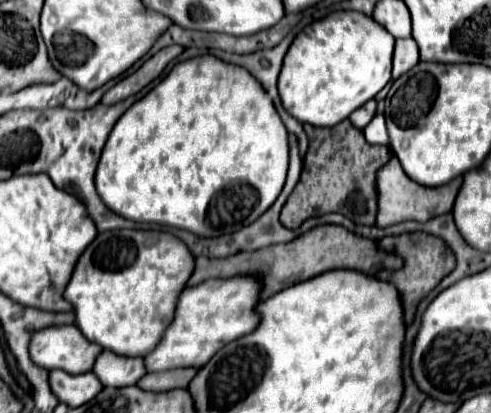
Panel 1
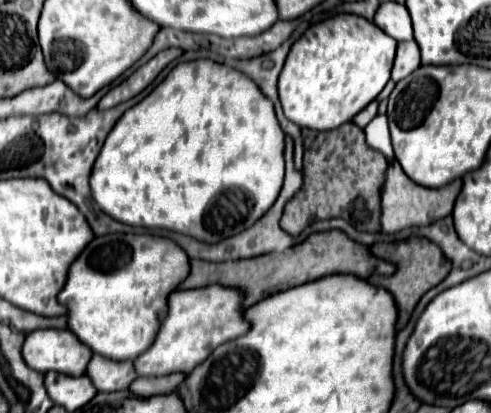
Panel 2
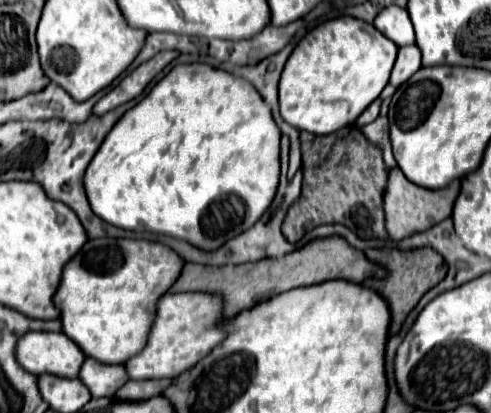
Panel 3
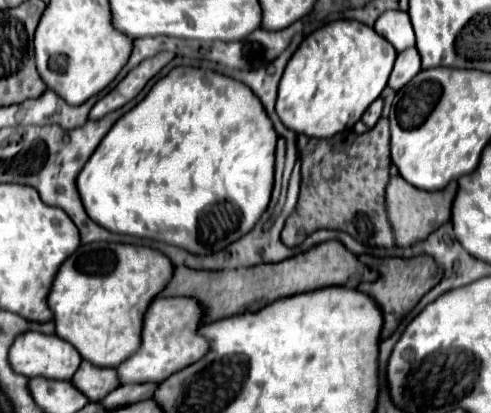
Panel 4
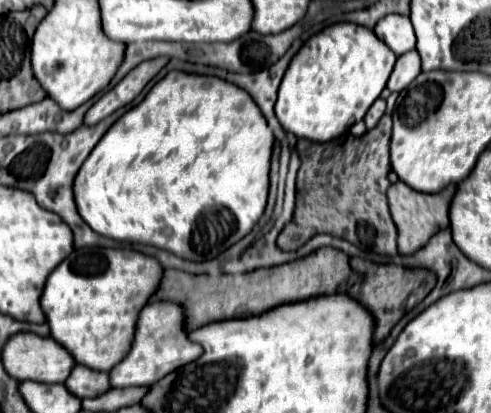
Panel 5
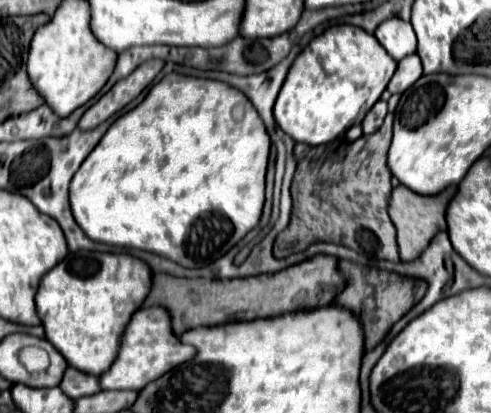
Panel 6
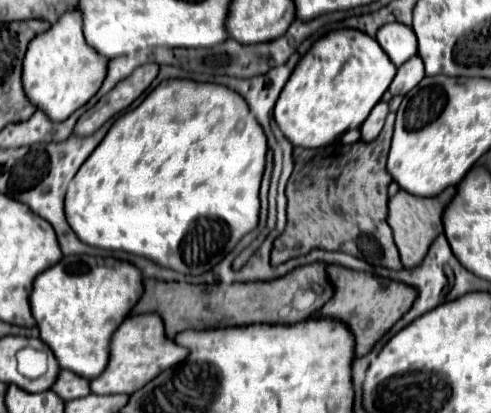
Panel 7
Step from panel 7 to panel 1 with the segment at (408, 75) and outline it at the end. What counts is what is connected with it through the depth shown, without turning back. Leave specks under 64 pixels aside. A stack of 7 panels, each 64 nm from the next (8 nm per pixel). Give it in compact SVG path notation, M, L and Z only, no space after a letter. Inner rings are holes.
M412 38L406 40L396 40L396 48L394 48L394 70L392 70L392 78L400 78L402 74L406 74L410 68L414 68L420 62L418 58L418 44Z

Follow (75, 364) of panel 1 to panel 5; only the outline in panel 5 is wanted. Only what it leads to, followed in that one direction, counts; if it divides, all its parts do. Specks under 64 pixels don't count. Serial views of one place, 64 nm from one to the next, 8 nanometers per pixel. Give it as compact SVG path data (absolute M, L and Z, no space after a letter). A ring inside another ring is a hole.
M24 332L24 334L14 334L2 348L2 364L4 370L24 382L24 380L32 380L32 382L42 382L42 384L62 384L70 370L72 370L72 356L68 356L68 352L64 352L64 348L60 348L52 338L42 338L38 334L32 332Z

